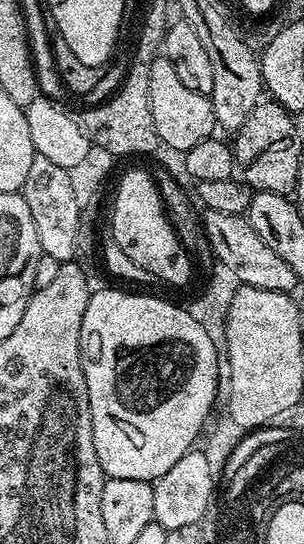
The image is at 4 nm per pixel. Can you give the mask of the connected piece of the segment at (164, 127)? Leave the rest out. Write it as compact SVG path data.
M157 58L150 66L150 114L154 114L154 130L157 141L177 154L190 151L198 142L209 139L218 125L214 118L214 106L209 97L190 90L178 78L178 70L166 58Z

